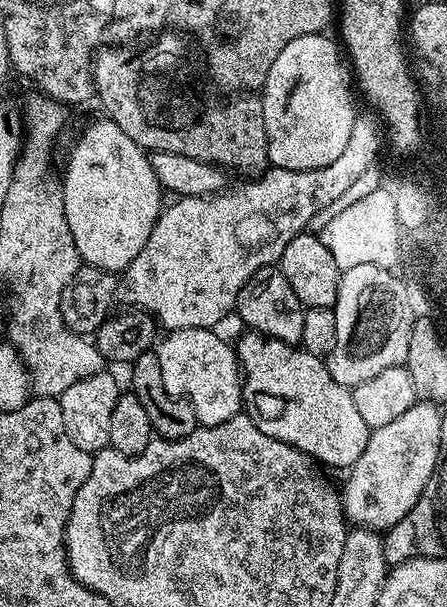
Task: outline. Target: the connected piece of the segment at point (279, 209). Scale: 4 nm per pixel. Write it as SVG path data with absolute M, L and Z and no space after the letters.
M355 115L352 138L348 138L348 146L344 146L340 158L336 158L336 162L328 166L316 170L284 170L271 167L257 178L251 179L254 180L251 184L242 184L234 189L231 187L213 196L179 196L173 201L175 204L167 203L154 223L152 234L148 234L148 242L144 242L144 250L140 250L140 254L136 254L126 271L121 273L117 303L126 304L122 306L130 310L146 312L166 330L217 329L217 324L229 312L233 313L237 309L238 296L246 283L261 268L277 265L288 242L303 235L309 229L306 227L325 208L333 209L333 204L349 193L356 178L360 178L369 168L375 167L374 159L378 156L378 147L383 147L384 136L380 131L379 121L373 115L367 115Z

